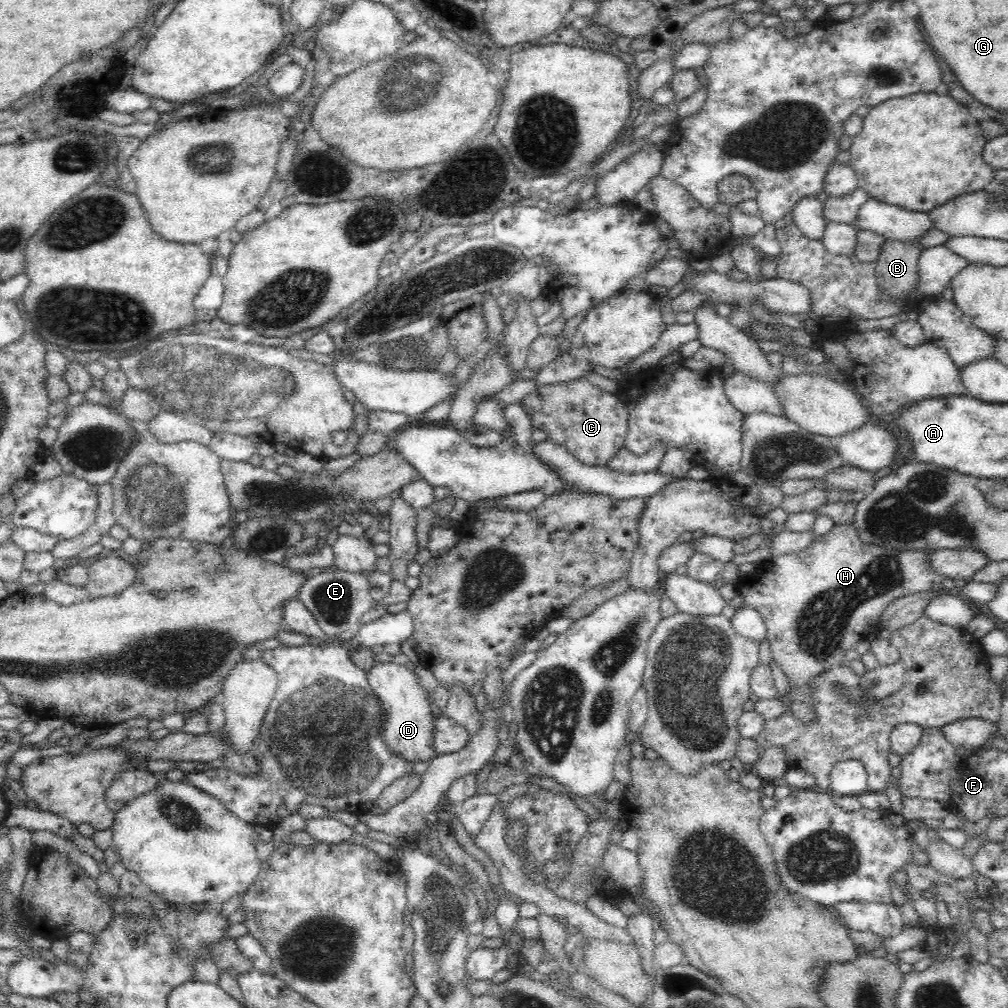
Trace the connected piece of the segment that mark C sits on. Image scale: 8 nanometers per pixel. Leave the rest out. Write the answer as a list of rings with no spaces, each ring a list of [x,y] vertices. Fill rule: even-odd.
[[[570,380],[554,385],[540,385],[522,400],[531,414],[535,428],[548,433],[548,440],[566,447],[584,464],[606,466],[624,446],[628,433],[628,410],[608,391],[589,384],[586,380]]]

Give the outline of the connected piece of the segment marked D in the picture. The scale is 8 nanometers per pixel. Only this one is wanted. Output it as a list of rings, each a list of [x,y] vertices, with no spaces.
[[[394,661],[376,662],[372,668],[364,669],[366,681],[374,694],[380,699],[384,713],[386,713],[385,727],[382,733],[386,746],[402,758],[414,762],[414,760],[429,761],[436,756],[432,740],[432,716],[436,713],[430,699],[430,695],[422,691],[418,685],[418,678],[412,670]]]

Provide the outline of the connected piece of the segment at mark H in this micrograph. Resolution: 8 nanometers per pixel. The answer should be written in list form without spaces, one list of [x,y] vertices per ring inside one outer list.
[[[854,523],[848,524],[834,524],[832,528],[823,535],[814,536],[812,542],[800,550],[800,552],[793,552],[790,554],[781,554],[775,557],[770,557],[769,559],[763,560],[758,563],[756,569],[746,575],[740,575],[740,579],[735,585],[737,588],[737,594],[744,598],[744,606],[755,608],[762,617],[764,624],[766,625],[766,637],[771,648],[771,658],[776,660],[780,668],[785,672],[787,679],[789,680],[789,686],[792,687],[791,697],[789,698],[790,704],[789,708],[794,713],[794,716],[798,717],[798,720],[802,722],[810,722],[814,718],[814,707],[812,707],[812,694],[810,688],[808,688],[808,682],[818,676],[820,672],[828,670],[830,666],[836,666],[836,664],[844,663],[844,652],[846,650],[854,649],[856,642],[862,642],[862,640],[867,640],[869,636],[877,635],[880,632],[878,626],[878,616],[880,612],[888,606],[889,602],[896,600],[897,598],[921,593],[929,590],[939,590],[942,591],[948,585],[948,583],[941,578],[938,574],[935,574],[933,570],[928,569],[928,554],[931,551],[895,551],[892,548],[878,547],[872,544],[862,543],[860,537],[856,535],[854,531]]]

